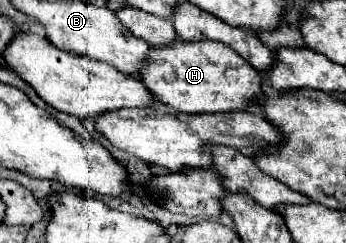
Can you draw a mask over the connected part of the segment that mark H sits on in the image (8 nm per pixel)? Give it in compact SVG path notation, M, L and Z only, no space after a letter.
M177 39L165 47L151 47L149 67L141 71L141 83L153 91L157 101L181 113L243 111L249 107L249 101L261 93L261 75L231 47L207 39L201 43Z

